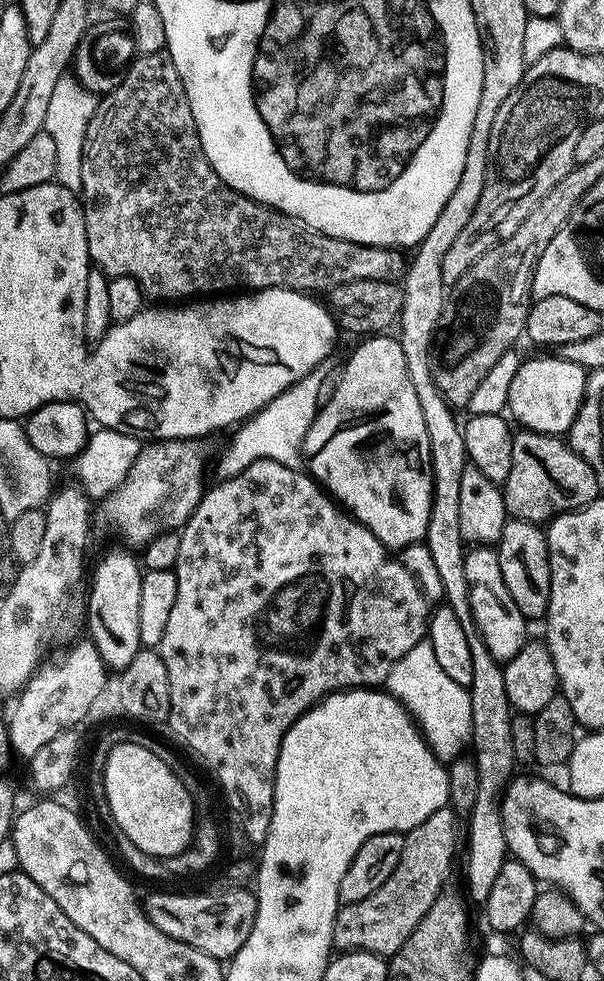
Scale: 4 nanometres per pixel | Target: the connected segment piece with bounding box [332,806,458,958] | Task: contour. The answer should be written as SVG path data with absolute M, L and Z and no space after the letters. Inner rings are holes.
M451 807L439 808L426 822L407 833L404 853L390 878L370 898L362 902L344 904L336 914L332 935L333 945L340 950L376 952L390 958L410 938L422 918L442 895L448 871L452 868L452 855L456 852L457 813Z

